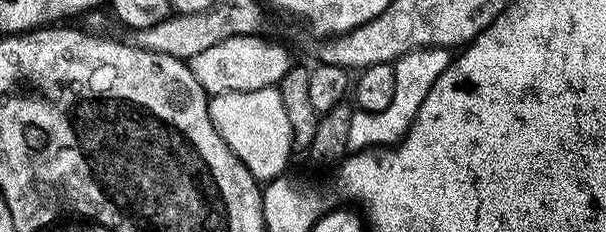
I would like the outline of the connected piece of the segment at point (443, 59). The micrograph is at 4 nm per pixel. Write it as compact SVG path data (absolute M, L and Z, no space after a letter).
M416 49L405 53L392 62L395 71L395 95L384 111L363 113L354 111L351 115L351 128L347 131L347 146L353 151L368 151L378 147L393 147L404 137L405 132L413 126L419 107L423 107L423 99L427 99L427 91L435 87L435 79L443 75L443 71L451 60L448 49Z

